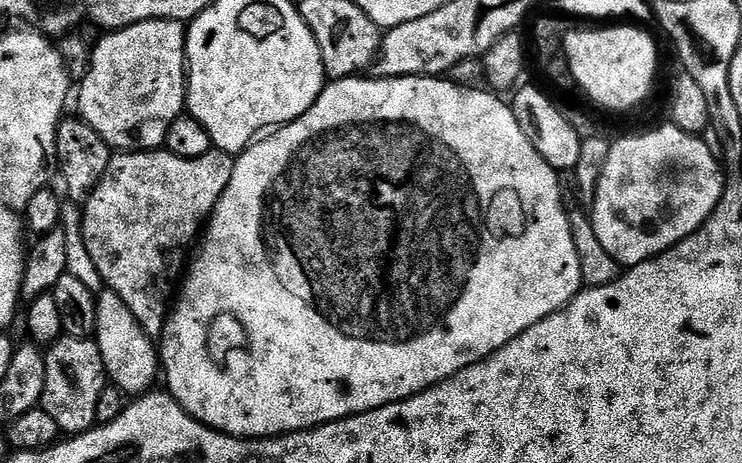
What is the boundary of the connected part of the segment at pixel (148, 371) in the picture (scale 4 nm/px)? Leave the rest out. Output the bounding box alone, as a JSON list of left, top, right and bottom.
[96,291,158,398]

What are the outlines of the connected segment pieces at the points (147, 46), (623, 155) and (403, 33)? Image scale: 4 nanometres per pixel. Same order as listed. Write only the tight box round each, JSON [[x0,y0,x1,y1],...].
[[78,20,188,154],[591,122,725,266],[378,4,500,79]]

